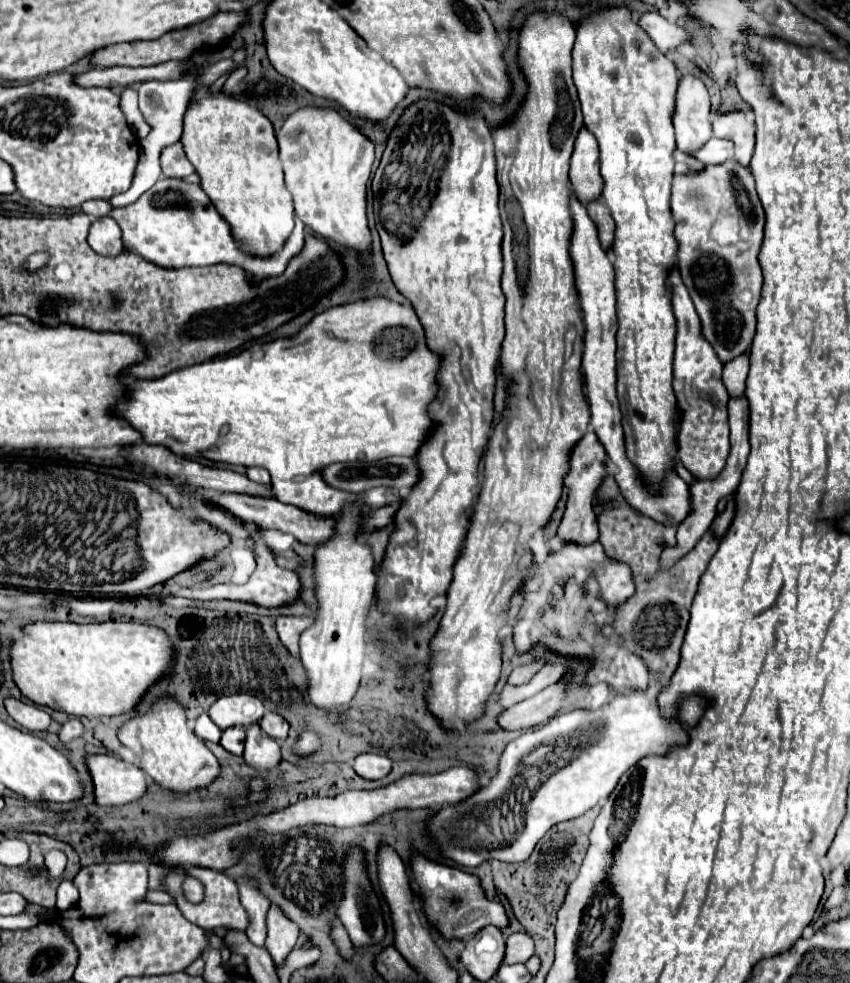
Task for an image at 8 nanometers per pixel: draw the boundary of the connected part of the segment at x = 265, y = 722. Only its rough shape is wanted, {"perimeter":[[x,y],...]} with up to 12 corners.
{"perimeter":[[274,712],[260,718],[260,728],[278,742],[288,738],[288,722]]}

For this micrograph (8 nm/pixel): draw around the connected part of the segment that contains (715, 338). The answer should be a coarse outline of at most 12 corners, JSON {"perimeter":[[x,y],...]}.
{"perimeter":[[734,158],[674,174],[678,268],[722,364],[748,352],[764,210]]}

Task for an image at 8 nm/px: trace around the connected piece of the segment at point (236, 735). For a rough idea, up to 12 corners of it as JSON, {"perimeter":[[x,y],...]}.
{"perimeter":[[244,726],[222,732],[220,744],[232,754],[244,750]]}

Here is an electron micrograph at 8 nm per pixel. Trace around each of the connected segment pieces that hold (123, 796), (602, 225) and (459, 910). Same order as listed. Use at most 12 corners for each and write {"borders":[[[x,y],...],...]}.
{"borders":[[[88,754],[100,806],[144,796],[146,774],[112,754]],[[602,198],[588,202],[588,214],[598,226],[600,244],[610,250],[614,220]],[[412,858],[426,914],[442,936],[506,928],[476,876]]]}

